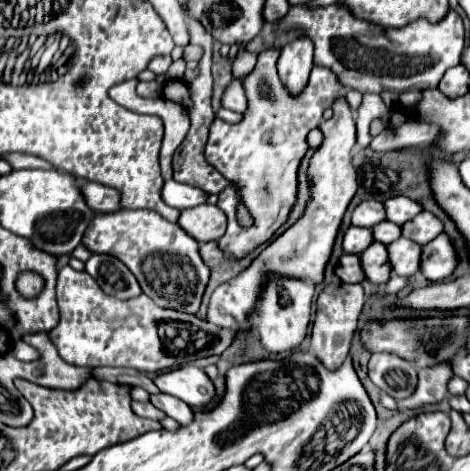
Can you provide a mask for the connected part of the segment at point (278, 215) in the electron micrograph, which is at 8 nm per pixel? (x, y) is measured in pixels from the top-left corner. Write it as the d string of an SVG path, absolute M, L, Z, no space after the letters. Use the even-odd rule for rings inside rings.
M271 47L259 53L255 69L243 79L243 89L247 97L247 109L241 123L225 123L213 119L209 127L209 141L205 149L207 161L229 181L229 185L219 193L217 207L229 219L227 233L217 241L223 253L231 259L247 257L255 247L269 243L273 233L285 223L291 207L297 201L297 171L303 155L307 153L307 133L321 123L325 107L331 107L335 97L347 93L337 81L337 75L329 69L311 69L309 83L301 95L291 95L285 85L281 85L277 73L279 49ZM267 81L271 85L271 99L259 95L257 85ZM237 205L243 205L253 217L251 227L243 227L237 221Z

